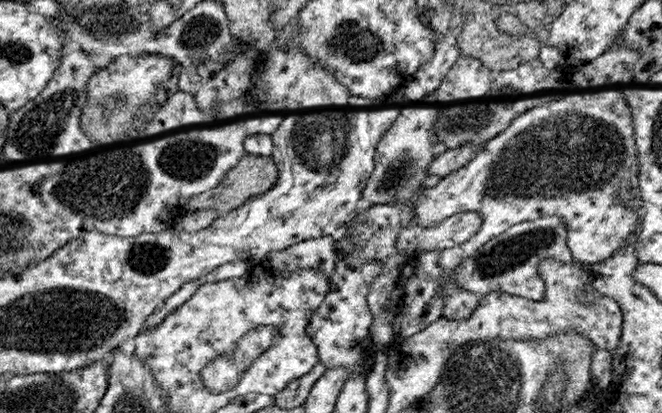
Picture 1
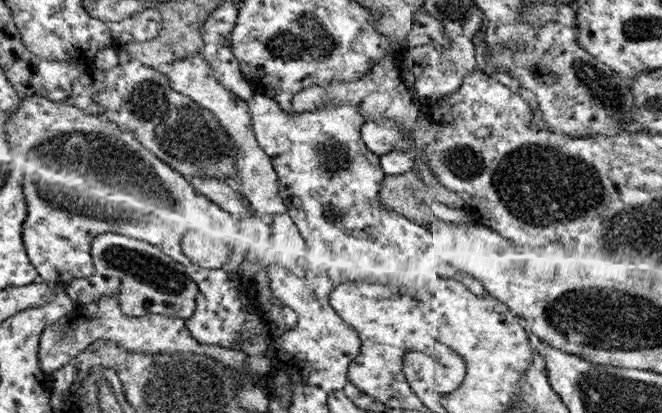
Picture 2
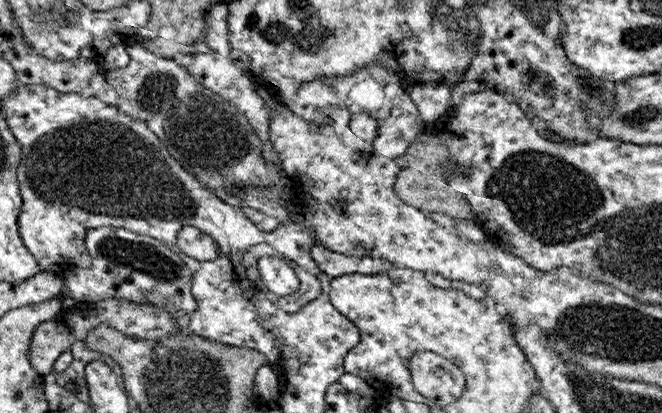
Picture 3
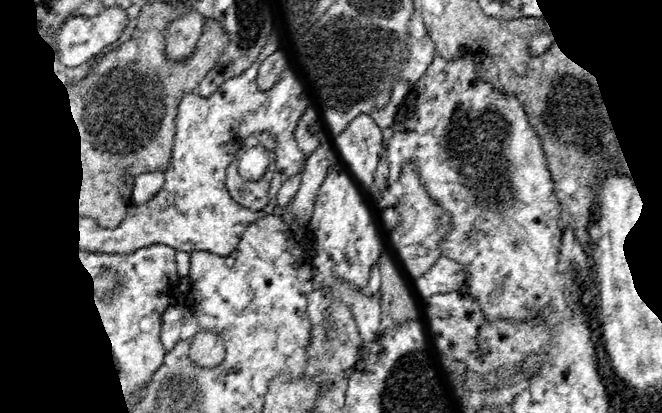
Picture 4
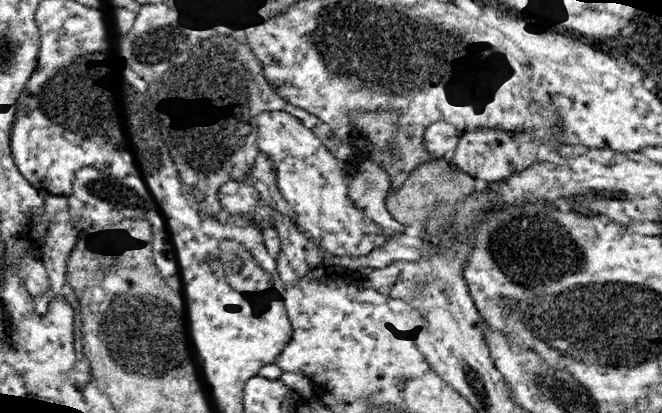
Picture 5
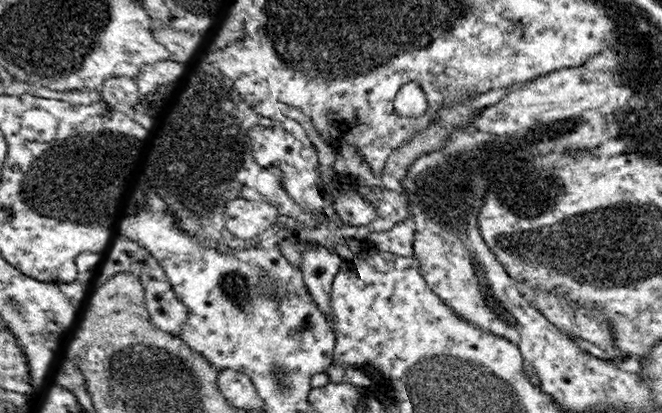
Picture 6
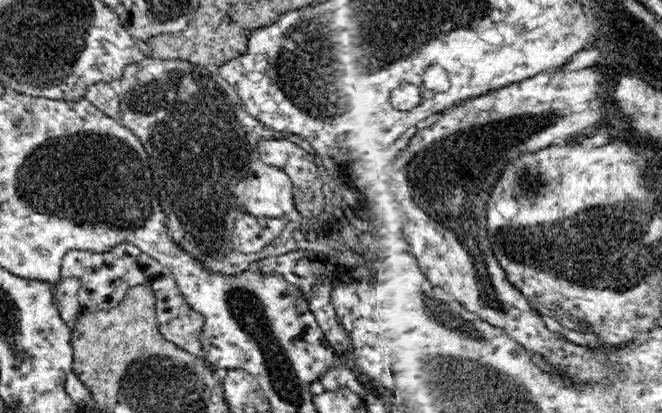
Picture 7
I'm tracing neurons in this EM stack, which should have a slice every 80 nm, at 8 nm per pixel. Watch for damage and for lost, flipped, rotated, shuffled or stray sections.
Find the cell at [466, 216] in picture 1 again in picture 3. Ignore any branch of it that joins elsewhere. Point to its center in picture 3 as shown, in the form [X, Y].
[199, 245]

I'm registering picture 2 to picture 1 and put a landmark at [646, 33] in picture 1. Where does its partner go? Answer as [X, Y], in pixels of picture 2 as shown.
[11, 29]

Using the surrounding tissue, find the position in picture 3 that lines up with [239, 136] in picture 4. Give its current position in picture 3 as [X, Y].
[244, 283]

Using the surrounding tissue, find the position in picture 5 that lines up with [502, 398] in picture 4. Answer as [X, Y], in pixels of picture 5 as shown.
[584, 147]

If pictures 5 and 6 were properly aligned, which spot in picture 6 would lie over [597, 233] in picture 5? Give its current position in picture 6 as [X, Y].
[592, 162]

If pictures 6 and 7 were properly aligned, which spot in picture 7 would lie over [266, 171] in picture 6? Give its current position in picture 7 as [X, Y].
[268, 180]

